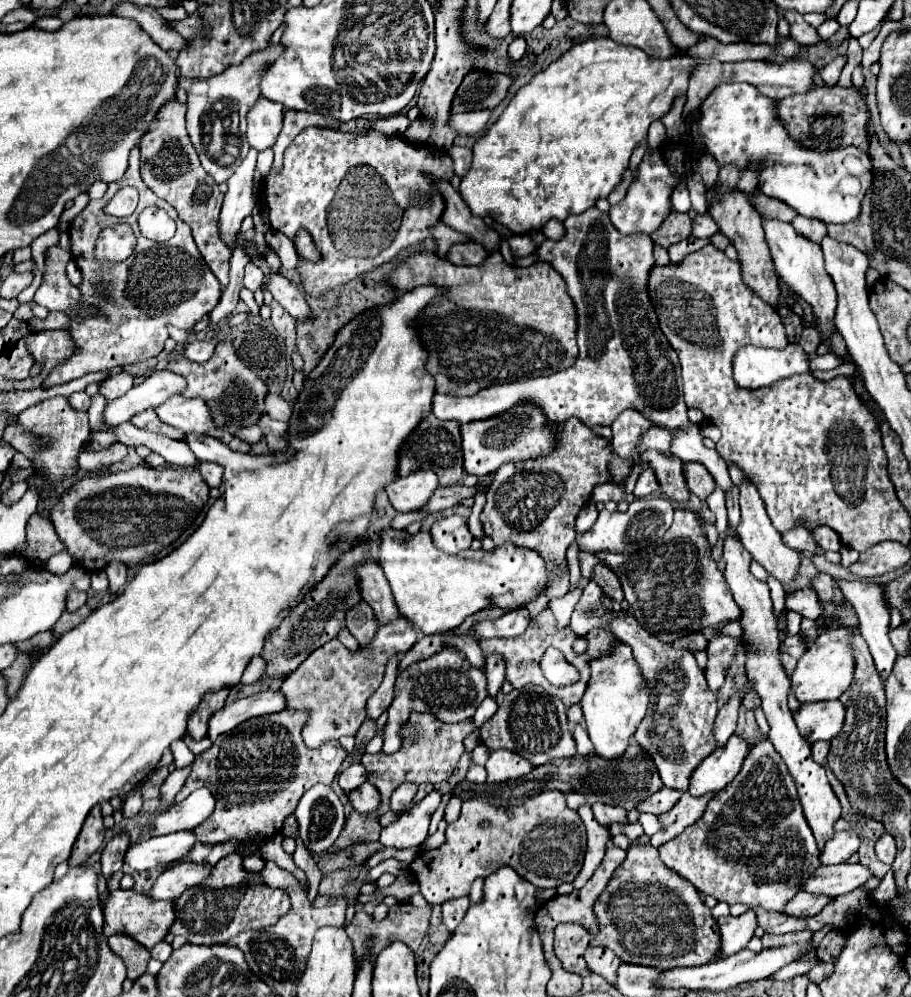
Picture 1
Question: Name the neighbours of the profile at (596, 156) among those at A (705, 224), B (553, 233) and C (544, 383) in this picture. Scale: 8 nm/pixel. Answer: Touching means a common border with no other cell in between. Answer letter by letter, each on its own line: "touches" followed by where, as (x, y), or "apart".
A: apart
B: touches (551, 219)
C: touches (579, 213)

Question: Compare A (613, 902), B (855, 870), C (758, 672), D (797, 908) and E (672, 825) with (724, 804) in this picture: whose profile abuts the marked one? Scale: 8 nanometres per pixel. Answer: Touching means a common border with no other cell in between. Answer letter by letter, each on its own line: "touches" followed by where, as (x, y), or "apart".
A: touches (678, 873)
B: touches (807, 877)
C: touches (796, 792)
D: touches (790, 899)
E: touches (688, 825)

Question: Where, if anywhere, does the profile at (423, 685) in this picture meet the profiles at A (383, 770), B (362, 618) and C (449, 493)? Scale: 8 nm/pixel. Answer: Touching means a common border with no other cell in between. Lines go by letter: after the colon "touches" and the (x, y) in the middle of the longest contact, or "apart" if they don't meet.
A: touches (407, 723)
B: apart
C: apart

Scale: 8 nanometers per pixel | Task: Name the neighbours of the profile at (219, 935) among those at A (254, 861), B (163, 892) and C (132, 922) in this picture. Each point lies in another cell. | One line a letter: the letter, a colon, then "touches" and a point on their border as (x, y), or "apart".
A: touches (246, 869)
B: touches (194, 885)
C: touches (174, 915)

